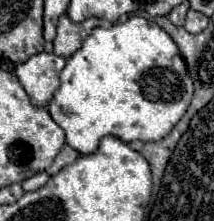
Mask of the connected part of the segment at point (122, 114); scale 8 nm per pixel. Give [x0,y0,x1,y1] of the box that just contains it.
[47,16,193,154]

